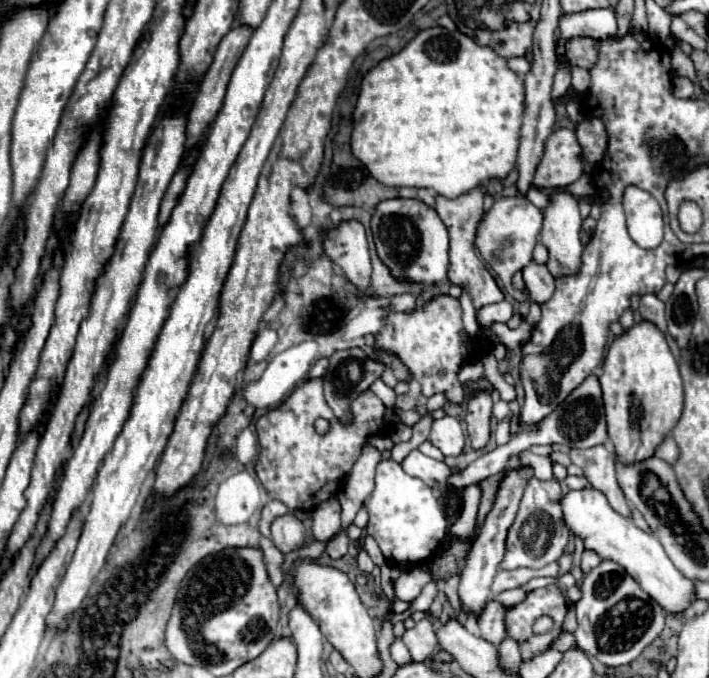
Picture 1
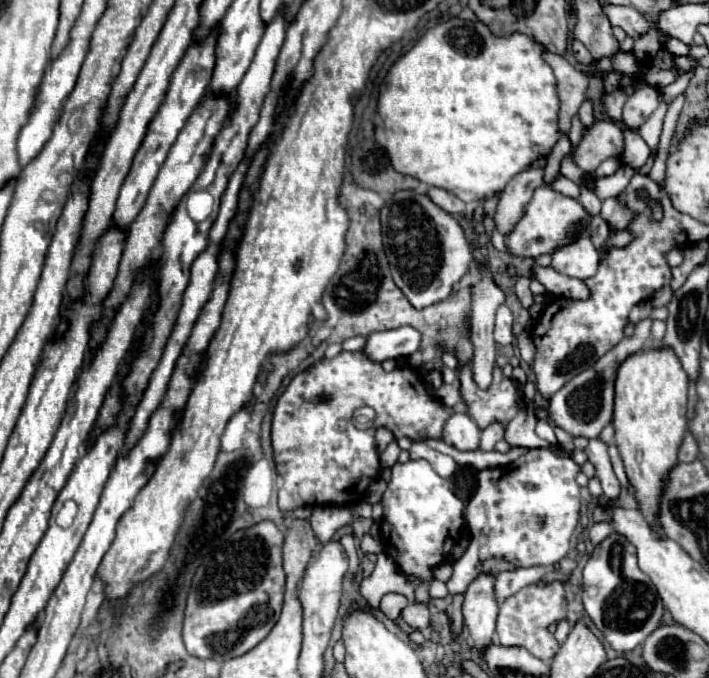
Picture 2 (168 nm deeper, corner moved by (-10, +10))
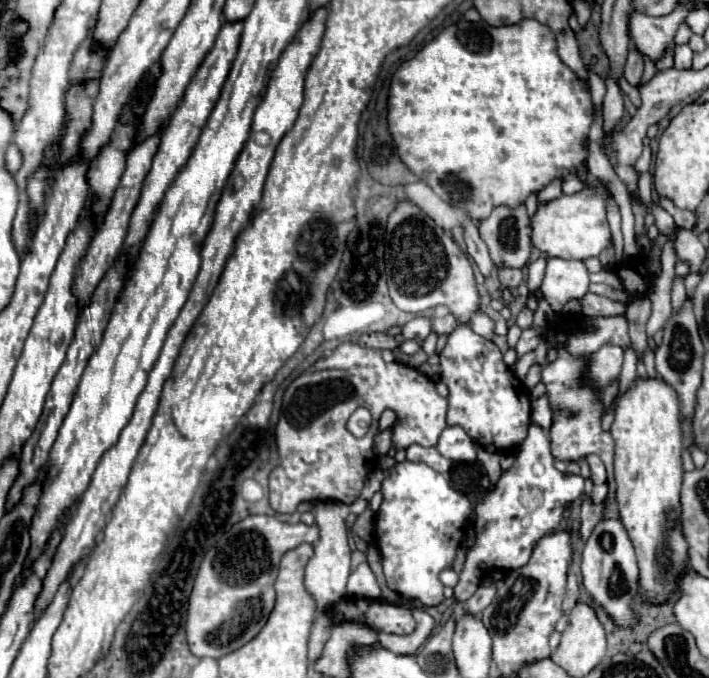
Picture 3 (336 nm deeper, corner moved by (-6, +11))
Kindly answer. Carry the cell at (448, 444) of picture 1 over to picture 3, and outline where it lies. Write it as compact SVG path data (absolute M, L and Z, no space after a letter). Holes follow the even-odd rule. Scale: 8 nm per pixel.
M447 426L439 438L437 450L455 462L473 462L477 458L479 444L467 436L461 426Z

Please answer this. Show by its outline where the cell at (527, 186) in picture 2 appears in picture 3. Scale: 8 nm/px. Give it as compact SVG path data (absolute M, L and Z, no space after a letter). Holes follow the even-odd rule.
M525 204L517 208L497 206L479 226L495 266L521 268L531 256L531 228Z

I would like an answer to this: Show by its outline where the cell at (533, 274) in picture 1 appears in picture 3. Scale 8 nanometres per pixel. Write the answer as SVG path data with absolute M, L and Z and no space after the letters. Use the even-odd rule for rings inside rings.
M587 292L579 302L581 302L585 316L611 316L611 314L623 314L625 312L623 304L611 302L609 298L597 296L593 292Z

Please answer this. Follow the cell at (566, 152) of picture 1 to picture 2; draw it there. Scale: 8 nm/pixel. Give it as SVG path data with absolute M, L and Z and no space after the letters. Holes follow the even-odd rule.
M597 121L587 135L583 135L579 147L575 149L573 157L575 163L593 173L601 161L605 159L619 159L623 155L623 129L613 121Z

